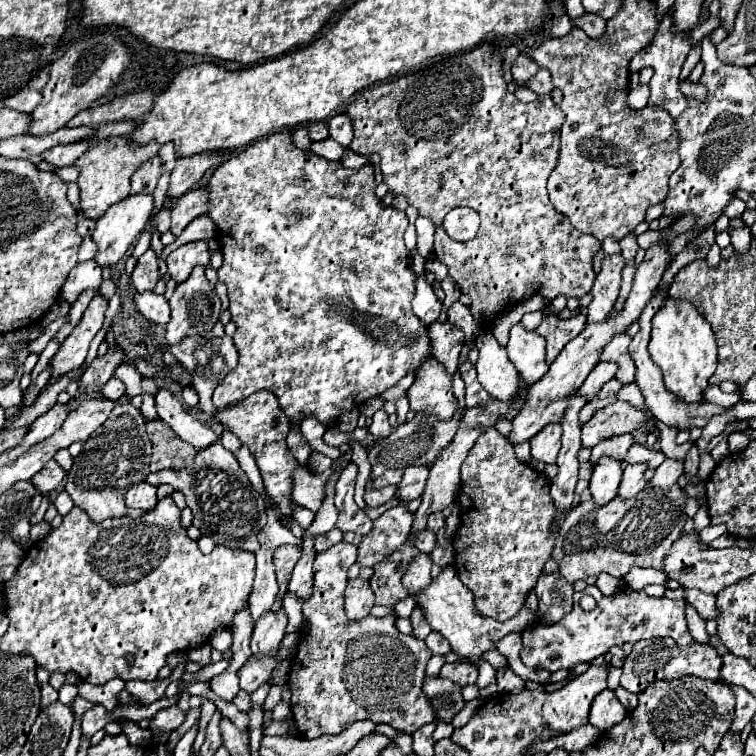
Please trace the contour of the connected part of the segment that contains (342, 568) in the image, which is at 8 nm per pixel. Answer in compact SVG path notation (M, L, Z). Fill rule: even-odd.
M339 542L331 548L327 548L325 552L319 552L315 556L315 562L313 562L313 594L309 598L303 600L303 618L307 622L307 630L305 634L301 636L297 648L295 648L295 656L291 658L291 670L289 670L289 678L287 678L287 686L291 690L291 714L293 714L293 720L301 732L301 736L305 738L319 738L323 734L339 734L341 730L345 730L351 722L355 720L365 720L365 718L371 718L373 722L387 722L391 724L393 728L399 728L399 730L405 730L407 734L411 734L411 730L417 730L419 726L425 726L429 722L433 722L433 710L431 710L431 704L427 702L427 696L423 692L423 680L425 680L425 666L431 658L431 652L429 648L425 646L423 640L415 638L415 636L407 636L407 634L401 634L395 626L395 616L385 616L385 618L375 618L375 616L369 616L369 618L363 618L363 620L349 620L345 616L345 610L343 610L343 592L345 592L345 586L347 586L347 568L355 562L357 558L357 546L353 544L347 544L347 542Z

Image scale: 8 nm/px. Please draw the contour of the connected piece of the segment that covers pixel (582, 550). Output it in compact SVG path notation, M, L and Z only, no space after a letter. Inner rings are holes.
M677 484L671 490L651 490L647 486L635 498L613 498L605 506L595 506L591 500L579 504L569 512L553 550L559 574L569 584L575 584L601 572L621 578L633 566L663 570L663 554L679 536L687 518L683 508L685 494Z

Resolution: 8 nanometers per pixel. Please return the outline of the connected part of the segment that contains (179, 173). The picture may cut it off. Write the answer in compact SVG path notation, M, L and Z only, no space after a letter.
M203 152L203 154L195 154L195 156L177 156L175 158L175 168L171 172L171 184L167 190L167 196L171 198L179 198L185 192L189 192L207 170L215 168L217 164L225 162L229 158L231 152Z

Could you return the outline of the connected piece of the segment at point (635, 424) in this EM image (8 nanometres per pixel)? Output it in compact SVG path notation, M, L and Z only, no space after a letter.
M613 402L611 406L593 414L589 422L581 428L581 446L593 448L603 438L611 438L615 434L635 432L639 428L655 427L655 418L647 410L639 410L629 402Z

